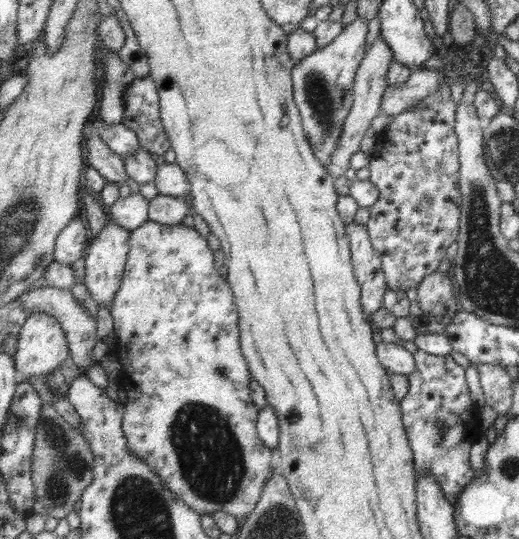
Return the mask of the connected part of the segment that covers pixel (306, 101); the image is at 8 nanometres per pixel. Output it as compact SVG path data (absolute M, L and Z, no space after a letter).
M362 18L354 19L353 23L341 29L329 45L316 49L301 59L292 72L295 106L300 124L313 156L323 166L330 164L330 158L337 150L346 118L350 114L350 106L353 104L354 75L365 54L366 32L367 22Z

